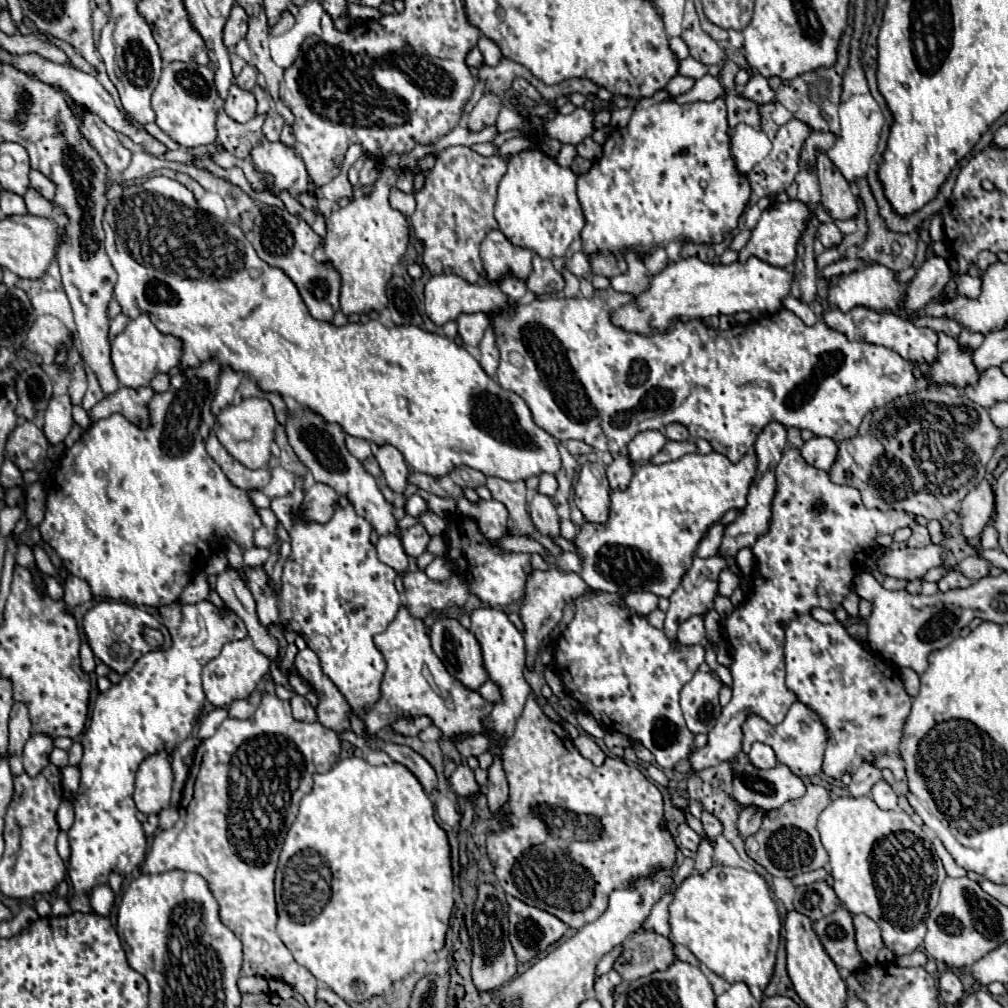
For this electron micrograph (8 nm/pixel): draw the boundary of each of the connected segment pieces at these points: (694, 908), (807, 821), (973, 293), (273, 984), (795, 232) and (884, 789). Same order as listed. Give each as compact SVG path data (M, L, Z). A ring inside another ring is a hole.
M717 864L705 874L687 876L673 892L669 924L673 944L687 946L701 964L727 982L745 982L751 994L761 1000L773 974L781 932L781 918L761 874Z
M807 784L807 792L803 798L791 800L781 808L765 814L757 834L745 838L747 854L755 862L759 862L771 876L779 876L779 878L795 878L799 874L825 868L829 864L829 856L823 844L819 842L817 818L819 812L827 808L827 804L831 804L829 792L823 786Z
M954 274L957 290L960 294L974 299L981 293L981 280L979 277L971 277L968 274Z
M269 980L269 988L271 988L273 994L281 996L283 1000L289 1000L293 996L293 988L289 984L281 982L281 980Z
M789 200L785 204L773 204L767 210L763 210L757 226L751 232L751 238L747 242L747 246L743 250L739 250L739 262L747 262L747 258L757 256L759 260L783 268L787 264L795 262L795 254L797 254L797 242L805 230L805 224L809 220L809 208L807 204L799 202L799 200Z
M879 780L873 790L871 790L871 798L873 802L883 808L883 810L895 810L897 808L897 794L893 792L893 788L885 782L885 780Z

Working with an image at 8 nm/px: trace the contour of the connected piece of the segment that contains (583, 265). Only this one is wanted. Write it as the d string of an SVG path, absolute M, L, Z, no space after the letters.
M583 250L575 252L571 258L565 260L565 268L575 274L577 278L593 278L593 270L591 270L591 256L587 256Z

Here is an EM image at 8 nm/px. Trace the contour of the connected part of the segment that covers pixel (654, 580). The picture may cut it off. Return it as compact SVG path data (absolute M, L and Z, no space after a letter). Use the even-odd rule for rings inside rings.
M695 452L669 464L639 466L631 478L631 484L623 492L611 492L611 510L607 524L591 524L585 520L579 526L577 536L573 538L573 546L577 548L583 564L583 580L595 590L651 592L669 598L671 592L679 586L683 574L689 570L691 558L703 532L727 510L741 510L747 504L747 492L755 478L755 468L755 456L745 454L737 464L731 464L729 458L719 452L711 452L705 456Z

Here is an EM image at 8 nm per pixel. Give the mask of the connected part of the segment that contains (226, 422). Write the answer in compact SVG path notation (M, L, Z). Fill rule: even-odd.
M245 398L237 406L227 406L221 410L217 416L217 438L219 442L227 448L227 452L239 460L243 466L255 470L267 466L271 458L271 442L273 442L273 432L277 426L273 406L269 400L263 398Z

